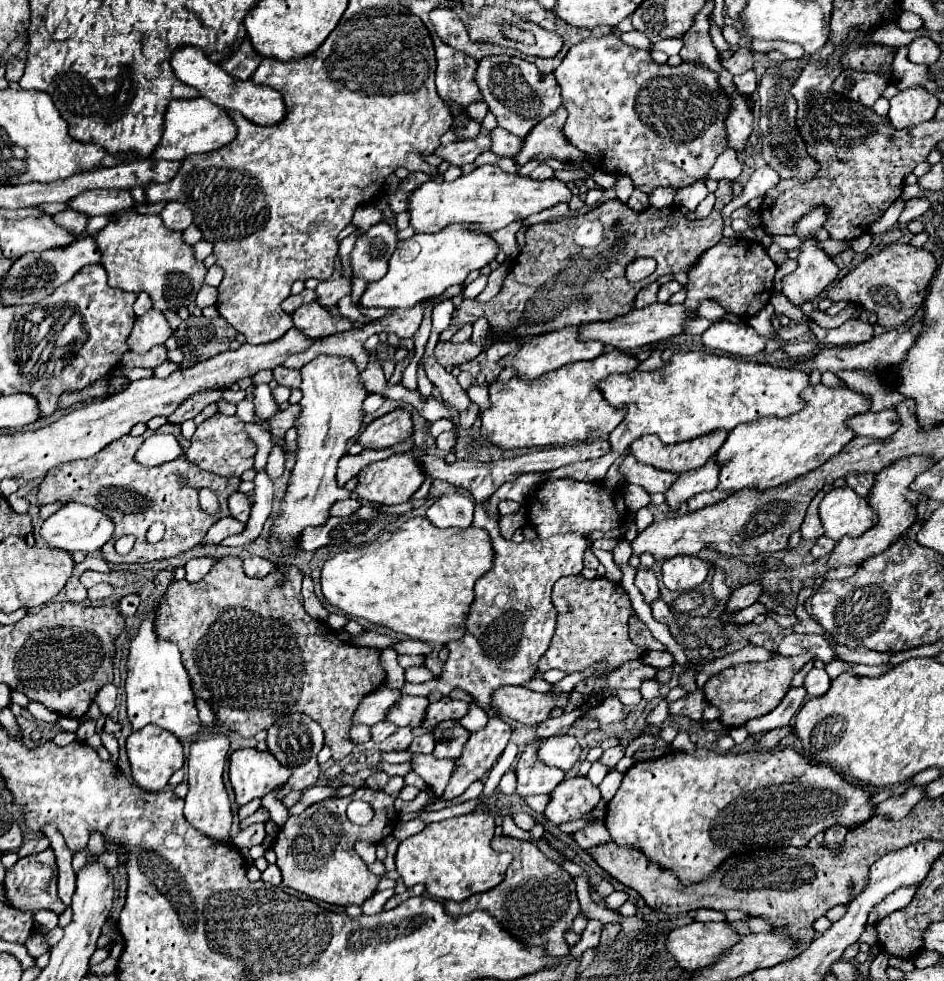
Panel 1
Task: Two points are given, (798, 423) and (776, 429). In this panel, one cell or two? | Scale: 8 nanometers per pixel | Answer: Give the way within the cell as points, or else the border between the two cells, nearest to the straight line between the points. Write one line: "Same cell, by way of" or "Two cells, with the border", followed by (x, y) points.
Same cell, by way of (787, 428)

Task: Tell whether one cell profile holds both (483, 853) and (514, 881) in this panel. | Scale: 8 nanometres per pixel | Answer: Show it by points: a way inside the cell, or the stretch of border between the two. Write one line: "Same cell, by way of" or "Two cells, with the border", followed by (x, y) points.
Two cells, with the border (442, 901), (463, 902), (469, 896), (492, 890), (505, 879), (507, 868), (512, 862), (512, 855), (493, 850), (491, 842), (494, 836)

